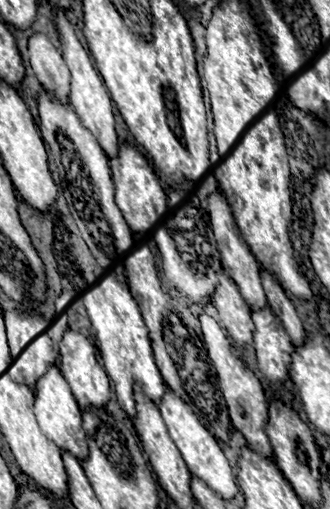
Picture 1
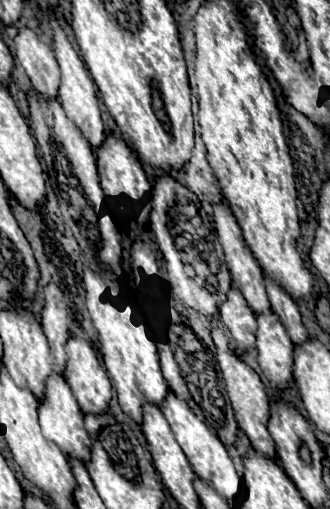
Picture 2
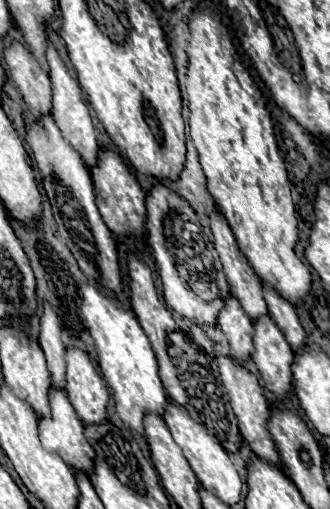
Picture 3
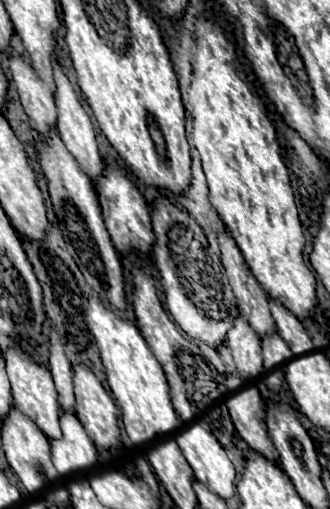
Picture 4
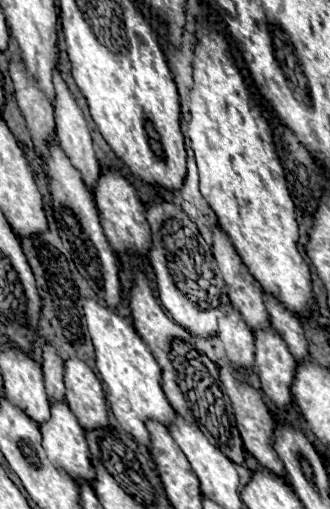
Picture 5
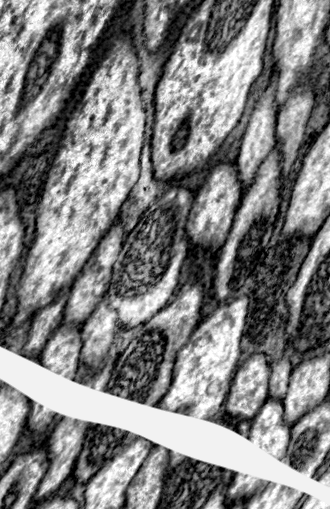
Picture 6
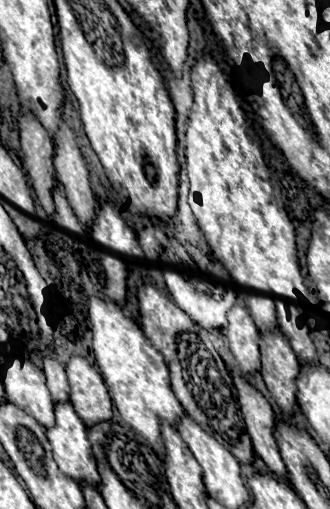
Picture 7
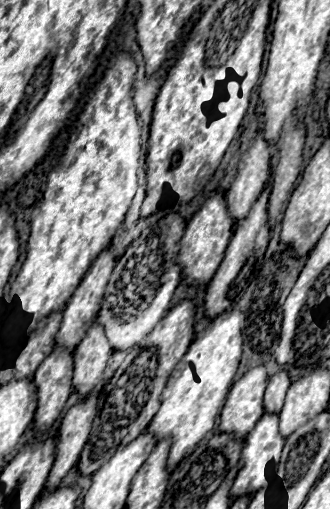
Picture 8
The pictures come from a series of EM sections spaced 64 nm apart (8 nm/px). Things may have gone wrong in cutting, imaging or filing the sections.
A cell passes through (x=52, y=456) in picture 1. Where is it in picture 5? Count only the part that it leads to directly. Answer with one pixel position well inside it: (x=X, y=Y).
(x=19, y=438)

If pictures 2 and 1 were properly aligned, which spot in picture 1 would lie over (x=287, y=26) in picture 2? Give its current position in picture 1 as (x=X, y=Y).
(x=305, y=45)

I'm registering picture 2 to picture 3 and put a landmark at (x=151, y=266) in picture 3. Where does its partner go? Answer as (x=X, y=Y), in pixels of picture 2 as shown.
(x=155, y=261)

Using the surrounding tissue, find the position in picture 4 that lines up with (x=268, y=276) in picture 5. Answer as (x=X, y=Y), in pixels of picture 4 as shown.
(x=274, y=286)

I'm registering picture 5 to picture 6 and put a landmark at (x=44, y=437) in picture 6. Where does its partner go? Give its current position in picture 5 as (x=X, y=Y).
(x=276, y=418)

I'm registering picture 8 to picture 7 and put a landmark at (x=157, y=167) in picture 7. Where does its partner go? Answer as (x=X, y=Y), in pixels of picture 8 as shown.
(x=167, y=153)

